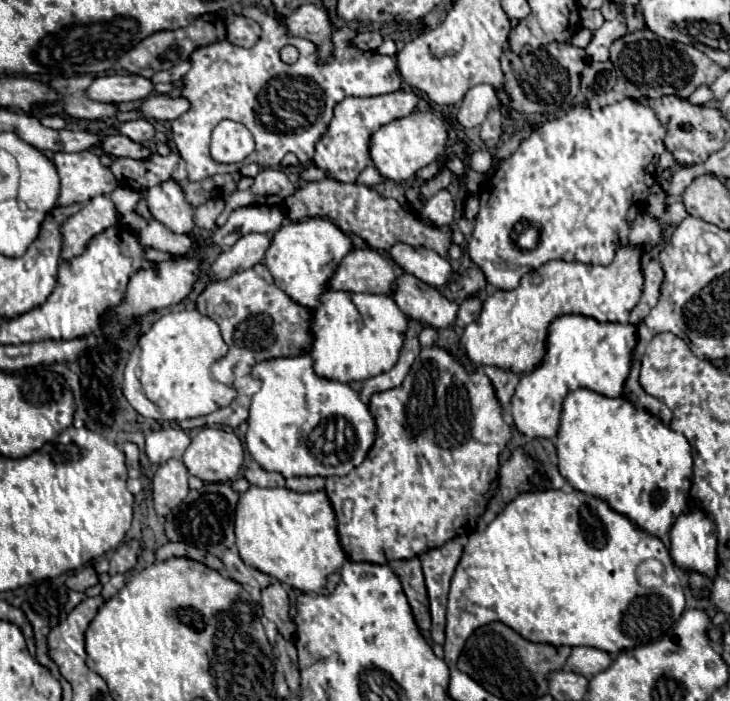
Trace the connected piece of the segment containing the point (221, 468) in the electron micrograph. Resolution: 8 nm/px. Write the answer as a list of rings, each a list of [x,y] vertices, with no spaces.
[[[204,427],[192,437],[182,461],[190,475],[204,483],[234,481],[244,461],[244,449],[234,433]]]

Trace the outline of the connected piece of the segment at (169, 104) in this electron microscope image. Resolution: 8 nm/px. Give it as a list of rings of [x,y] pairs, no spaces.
[[[152,93],[138,105],[138,115],[140,119],[158,119],[158,121],[172,121],[186,113],[190,103],[184,97],[168,97],[168,95],[158,95]]]

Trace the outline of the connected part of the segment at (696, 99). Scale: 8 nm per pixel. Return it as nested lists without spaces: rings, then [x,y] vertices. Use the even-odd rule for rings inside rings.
[[[700,85],[696,89],[696,93],[692,97],[689,97],[689,101],[692,101],[694,105],[702,105],[702,103],[710,105],[714,101],[714,93],[712,93],[712,89],[708,85]]]

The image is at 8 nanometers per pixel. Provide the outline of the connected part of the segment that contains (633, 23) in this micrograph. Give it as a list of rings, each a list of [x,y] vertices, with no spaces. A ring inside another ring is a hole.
[[[626,7],[626,19],[628,19],[628,31],[644,29],[644,21],[642,21],[642,17],[634,15],[634,7]]]

